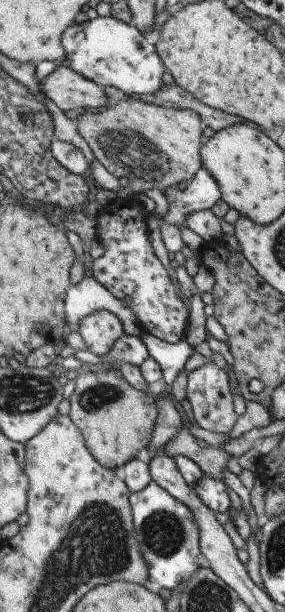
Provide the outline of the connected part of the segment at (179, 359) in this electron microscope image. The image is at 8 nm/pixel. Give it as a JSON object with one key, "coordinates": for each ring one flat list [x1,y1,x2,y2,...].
{"coordinates":[[144,331,140,336,145,345,147,345,150,355,161,365,164,371,164,381,167,383,167,387,170,387,170,385,173,385,173,381,177,379,179,373,183,371,183,367,189,361,189,357,193,355,196,345,187,340,170,344,147,331]]}

